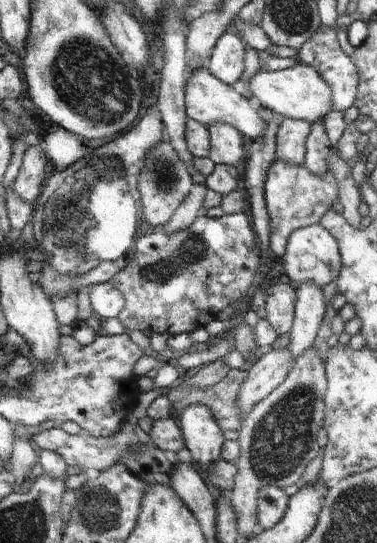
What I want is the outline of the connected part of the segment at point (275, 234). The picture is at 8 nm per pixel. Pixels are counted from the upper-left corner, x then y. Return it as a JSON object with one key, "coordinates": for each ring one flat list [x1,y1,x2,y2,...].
{"coordinates":[[274,160,266,172,263,198,269,217,269,254,272,258,284,256,288,237,297,229,317,224,336,201,336,184,326,171,324,177,309,174,302,165,289,166]]}

